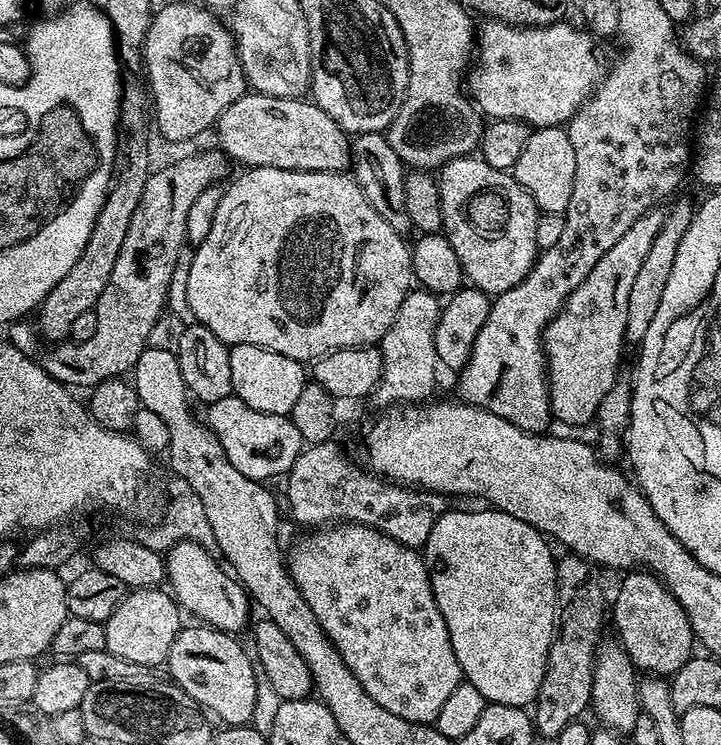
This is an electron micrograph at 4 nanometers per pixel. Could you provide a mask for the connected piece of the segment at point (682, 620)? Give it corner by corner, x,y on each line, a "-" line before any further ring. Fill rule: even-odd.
632,570
625,576
628,577
621,582
620,589
616,592
616,601
610,604
610,622
612,618
612,624
616,627
615,639
624,648
635,669
644,674
670,678
694,655
692,649
694,637
690,618
686,618
686,610
682,610
682,606
674,598
674,594
668,592
667,586
661,582
660,577
653,576
647,570

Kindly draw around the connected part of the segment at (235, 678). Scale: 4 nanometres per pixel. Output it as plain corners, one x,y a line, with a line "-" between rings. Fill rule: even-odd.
196,626
200,628
181,627
178,635
174,638
174,646
170,646
170,654
166,661
167,675
171,683
178,685
184,693
194,702
200,705
205,713
217,716
224,720
225,725
235,726
238,724
248,724
254,714
255,704
255,680
252,666
250,666
249,649
244,649
239,644
235,635
227,632
219,632
211,626

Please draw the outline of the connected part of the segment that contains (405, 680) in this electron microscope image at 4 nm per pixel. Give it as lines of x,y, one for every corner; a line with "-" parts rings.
341,522
317,528
304,535
308,536
302,537
289,551
287,549
286,563
288,572
292,576
292,581
298,586
298,590
306,598
306,602
310,602
310,610
314,610
314,618
318,618
322,630
326,630
330,642
334,642
338,654
342,654
346,666
350,666
354,678
358,678
362,690
366,690
366,694
370,694
370,698
374,698
374,702
378,702
378,706
382,706
382,710
390,710
390,714
398,714
398,718
406,718
415,724
431,725
438,718
438,710
442,710
443,704
446,703
446,698
450,698
450,693
454,691
454,686
462,683
462,677
460,675
460,667
456,661
456,655
454,654
454,646
450,646
450,634
446,630
446,622
434,602
434,594
430,586
430,578
428,577
428,568
424,565
423,555
417,549
402,546
398,542
394,542
386,534
361,524

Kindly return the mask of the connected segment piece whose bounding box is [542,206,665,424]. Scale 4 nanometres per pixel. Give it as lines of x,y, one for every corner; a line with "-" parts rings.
665,209
646,210
586,274
582,286
568,296
552,321
544,328
544,359
548,365
548,401
552,415
564,424
592,424
606,394
617,385
620,355
626,349
626,305
634,277
650,245
662,228

